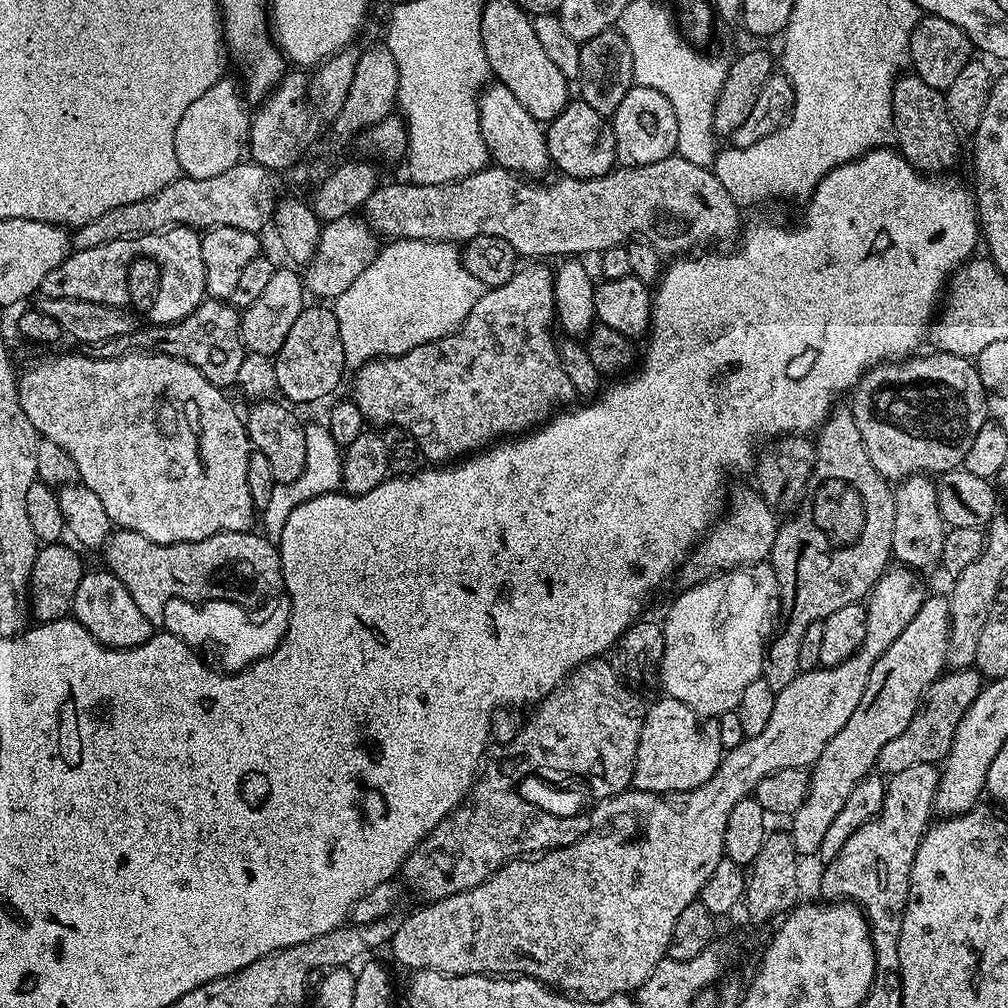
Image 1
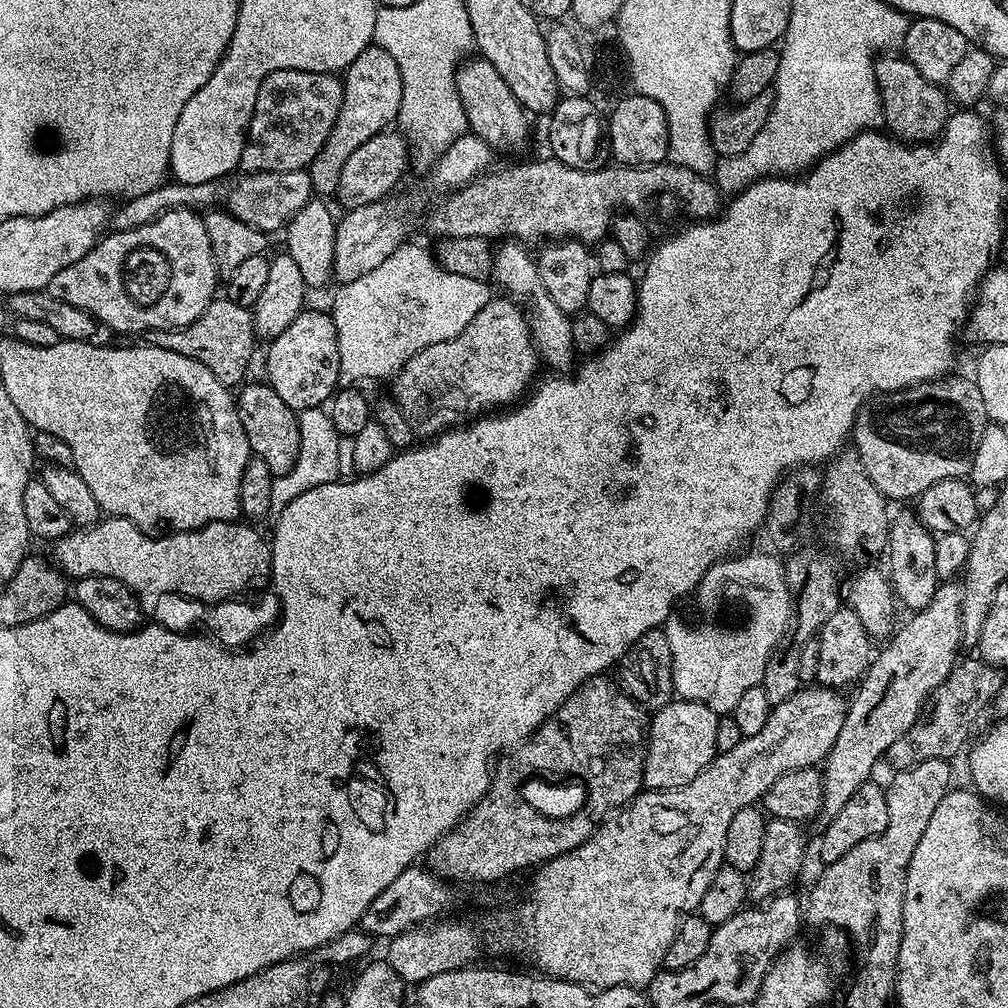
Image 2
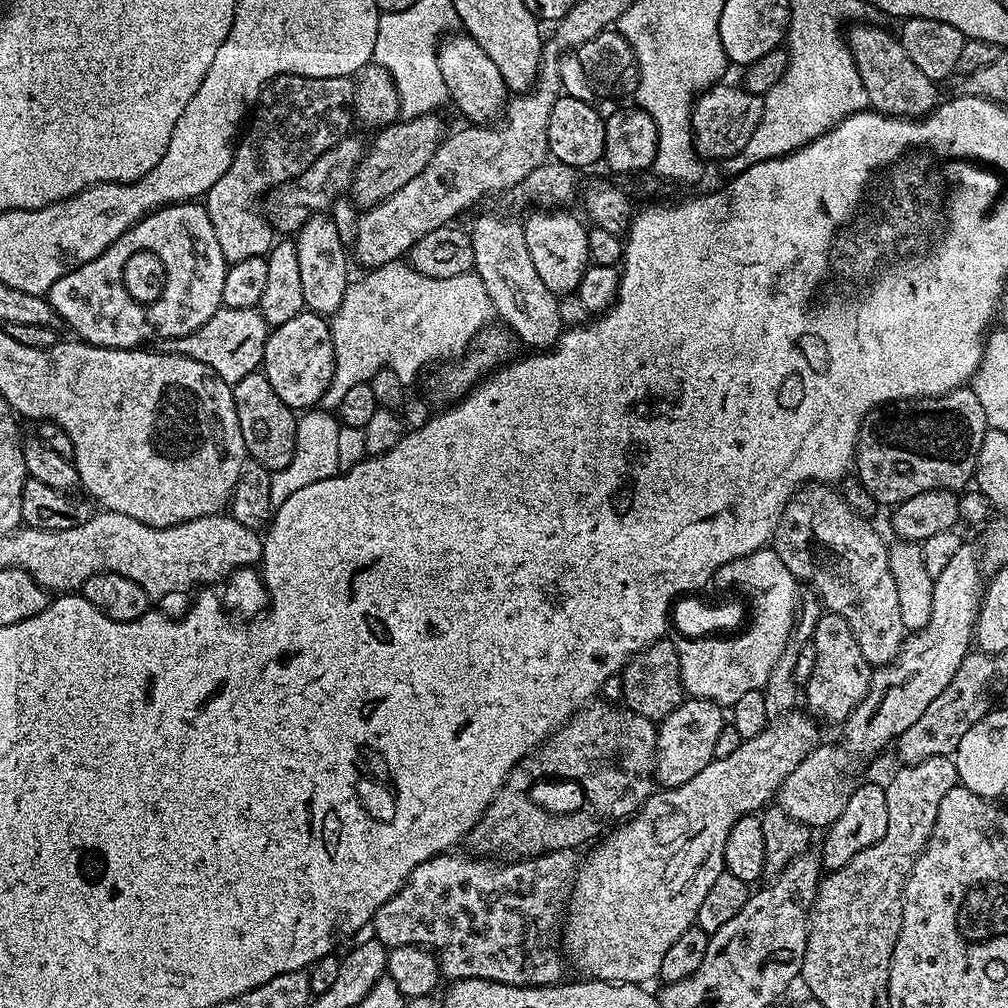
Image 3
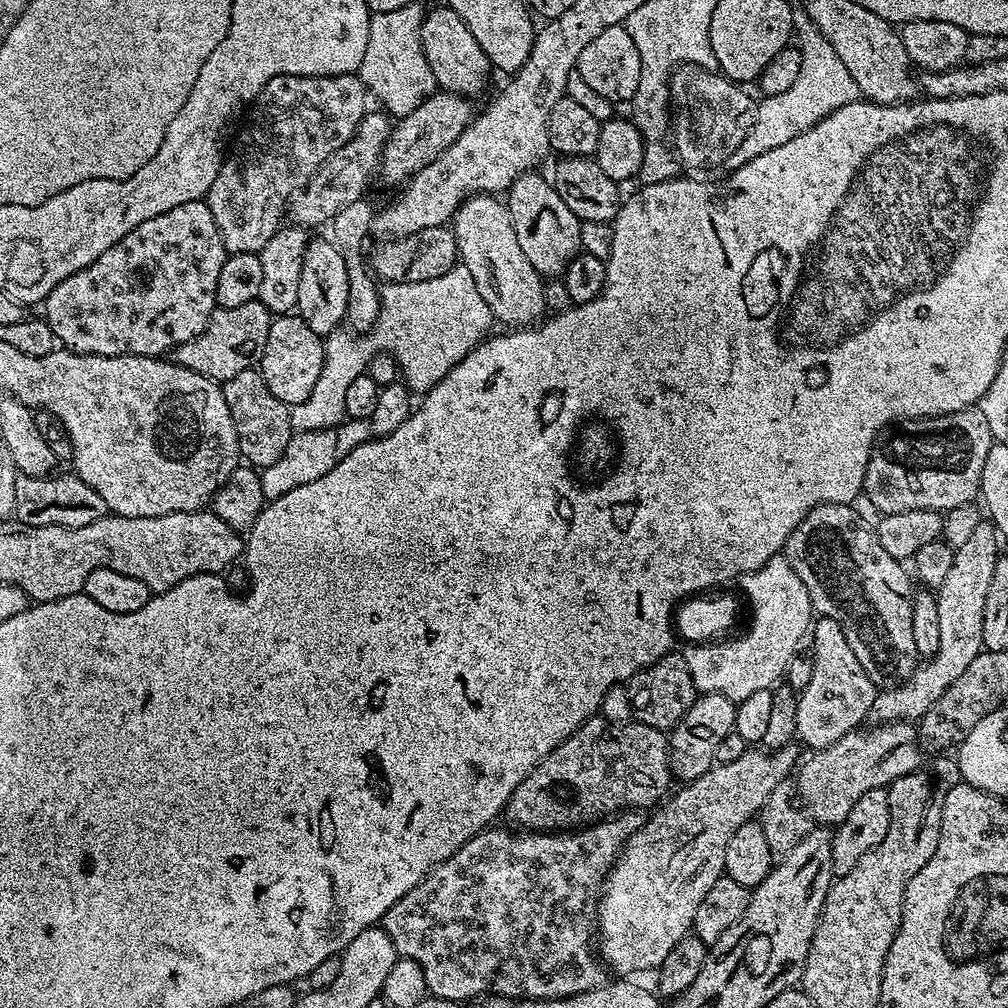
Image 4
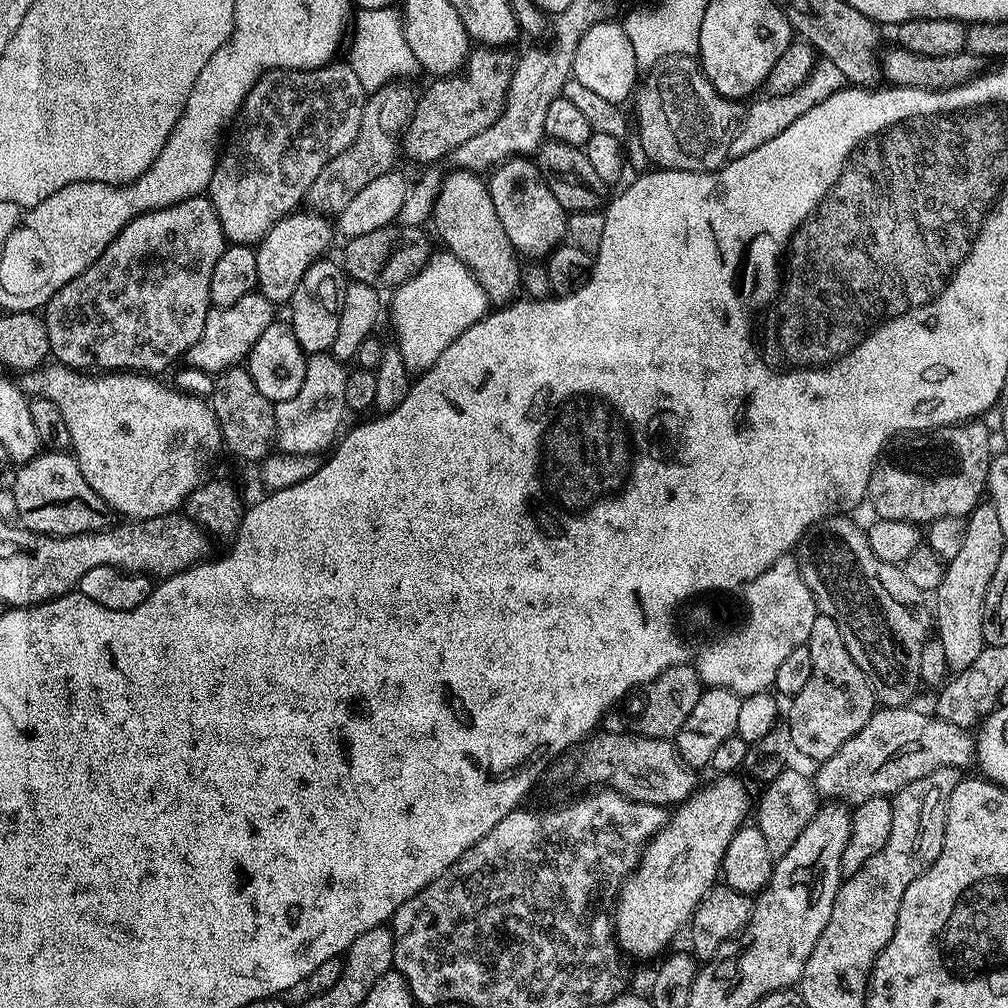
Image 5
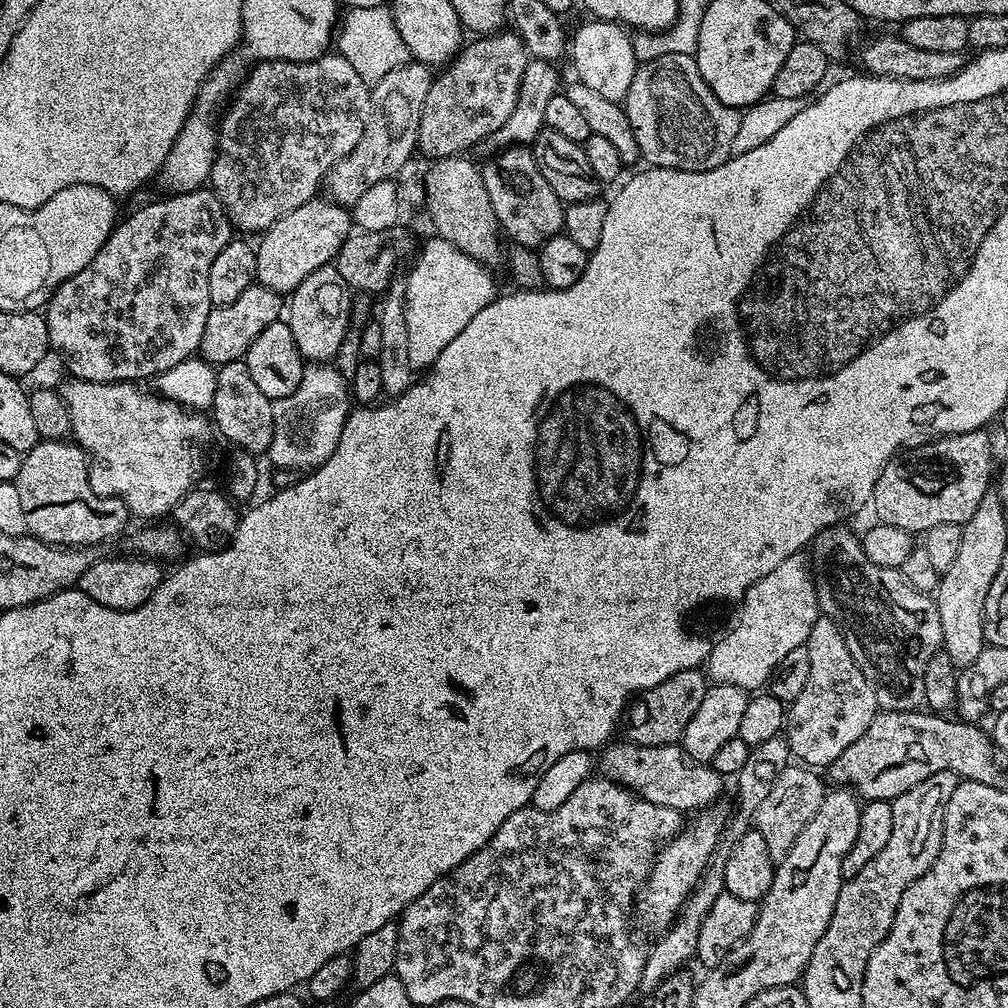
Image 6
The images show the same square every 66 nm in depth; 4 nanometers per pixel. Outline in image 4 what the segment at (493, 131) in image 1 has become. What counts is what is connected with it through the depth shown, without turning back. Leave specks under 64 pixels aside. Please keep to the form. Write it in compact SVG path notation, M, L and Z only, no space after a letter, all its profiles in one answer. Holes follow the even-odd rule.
M447 6L429 11L420 27L420 41L426 62L436 79L437 89L452 92L455 96L476 98L488 80L490 65L482 46L474 42L474 34L466 30L462 18L458 18L458 14Z

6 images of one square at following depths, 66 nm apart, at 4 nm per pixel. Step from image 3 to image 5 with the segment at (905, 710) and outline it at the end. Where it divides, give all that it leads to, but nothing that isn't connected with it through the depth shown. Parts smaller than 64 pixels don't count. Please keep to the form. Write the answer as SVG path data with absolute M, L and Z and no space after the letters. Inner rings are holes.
M981 502L969 512L967 517L966 538L958 554L947 561L944 581L934 593L934 624L940 627L938 638L946 650L946 662L953 673L966 670L978 654L986 647L982 618L984 617L984 599L990 578L994 578L994 569L998 558L1006 551L1006 537L1002 534L1002 522L998 522L998 510L991 502Z

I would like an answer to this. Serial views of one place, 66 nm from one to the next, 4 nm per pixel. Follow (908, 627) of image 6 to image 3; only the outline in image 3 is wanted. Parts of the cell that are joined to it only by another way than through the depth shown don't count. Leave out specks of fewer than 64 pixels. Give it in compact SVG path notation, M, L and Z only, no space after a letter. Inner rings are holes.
M826 484L804 486L792 497L790 503L770 541L772 551L786 562L786 570L794 574L797 581L809 584L818 597L819 603L827 611L848 620L850 630L862 649L866 662L873 666L892 663L900 655L906 633L902 626L902 614L898 611L898 586L894 584L894 574L888 561L889 545L836 494L835 487Z

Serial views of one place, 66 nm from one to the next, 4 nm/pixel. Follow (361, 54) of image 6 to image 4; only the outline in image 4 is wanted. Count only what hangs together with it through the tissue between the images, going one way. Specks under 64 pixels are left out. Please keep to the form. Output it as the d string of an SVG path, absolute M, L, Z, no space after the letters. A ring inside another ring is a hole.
M414 2L410 6L402 6L402 10L378 12L372 16L370 38L366 38L366 55L362 57L358 75L365 89L371 95L373 92L389 113L412 112L437 91L436 79L426 62L420 41L420 27L425 15L425 9L420 9L419 3Z

